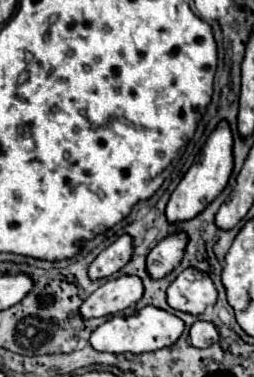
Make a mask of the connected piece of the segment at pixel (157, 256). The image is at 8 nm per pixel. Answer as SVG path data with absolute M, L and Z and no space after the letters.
M178 234L178 236L166 236L162 242L158 242L148 258L146 258L146 272L150 274L152 280L160 280L166 274L170 274L182 260L184 256L184 248L186 248L186 236Z

